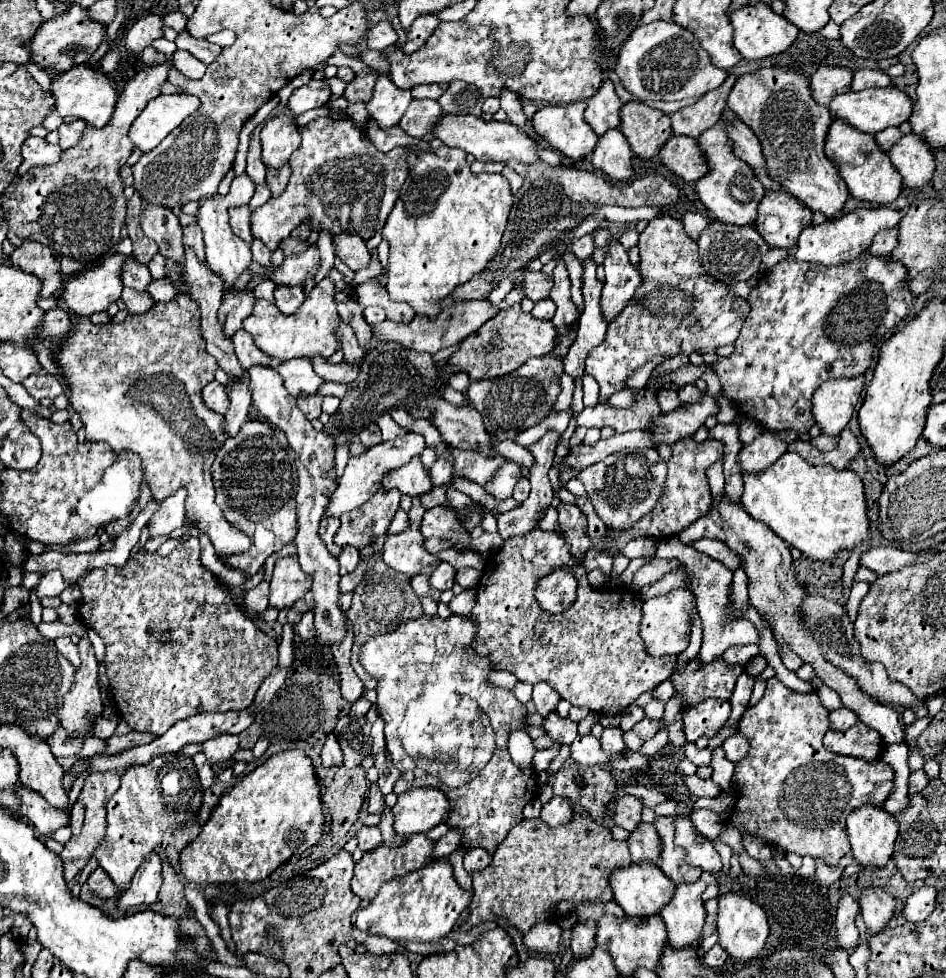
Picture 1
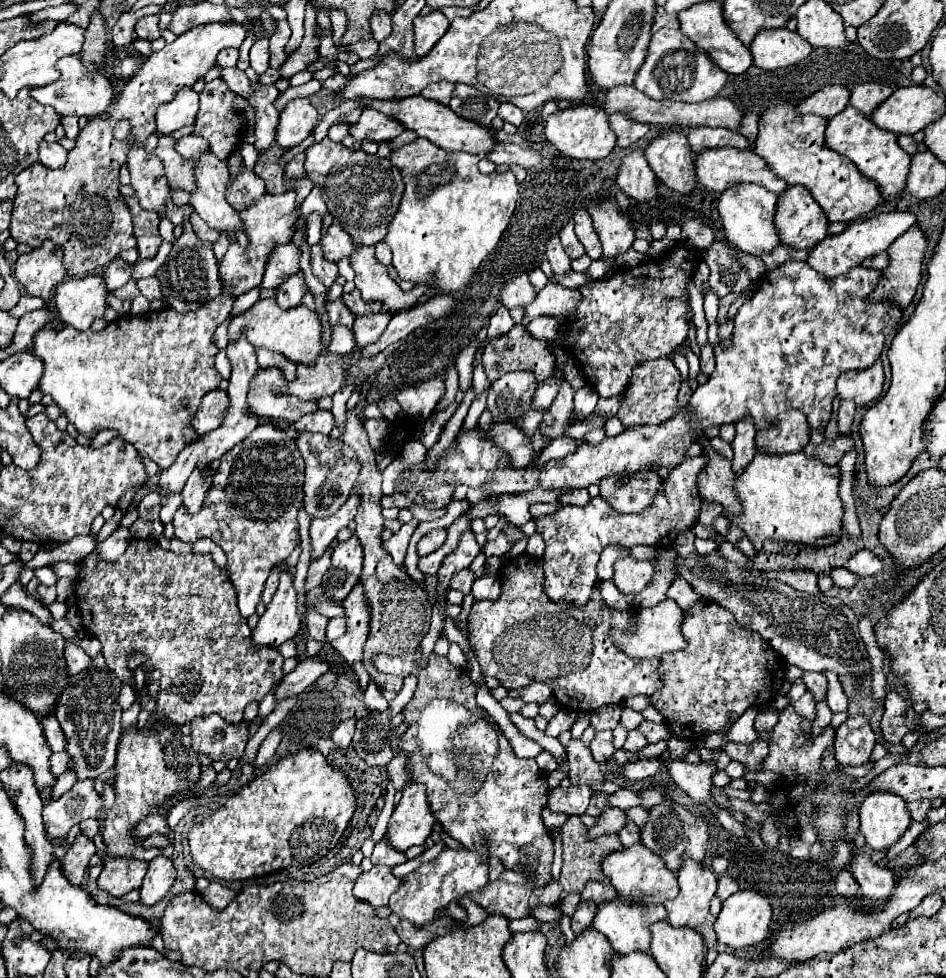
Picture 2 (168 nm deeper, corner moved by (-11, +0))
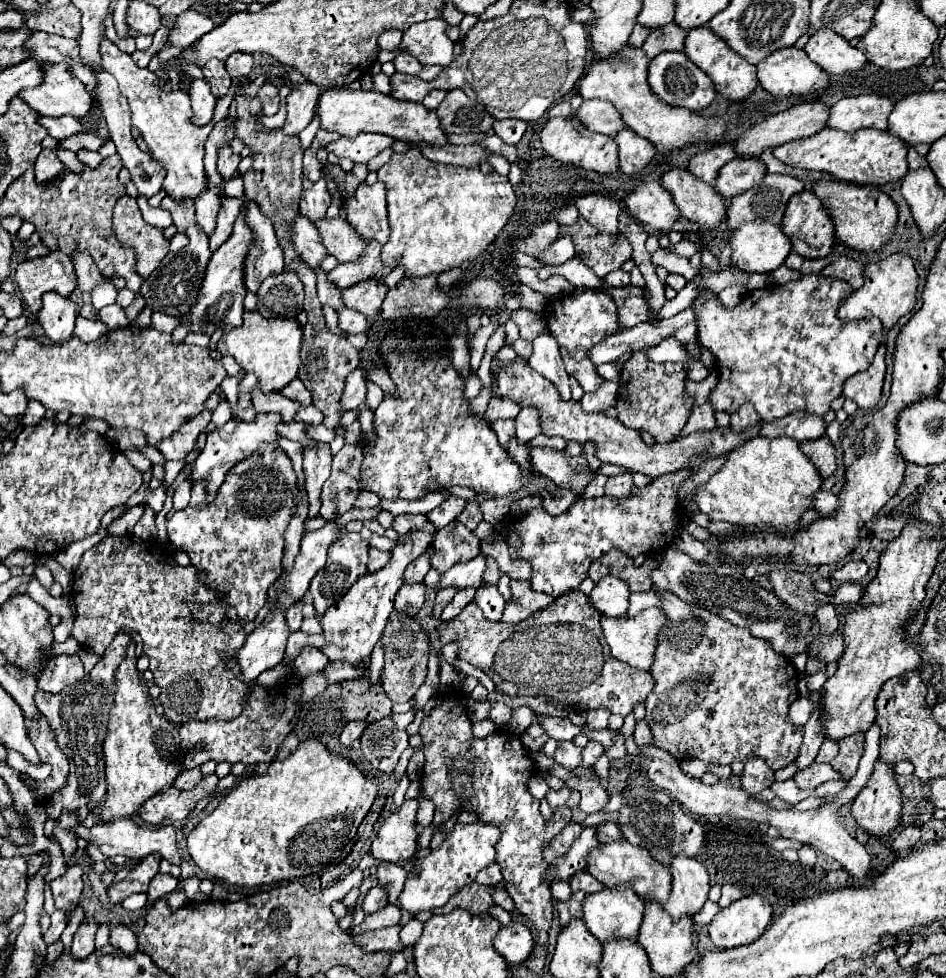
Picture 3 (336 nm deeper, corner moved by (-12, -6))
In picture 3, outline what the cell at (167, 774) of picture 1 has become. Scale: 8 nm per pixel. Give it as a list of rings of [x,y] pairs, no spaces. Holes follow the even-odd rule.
[[[134,641],[128,643],[126,655],[116,667],[114,707],[110,709],[108,717],[108,733],[102,741],[106,765],[106,801],[102,805],[100,817],[104,823],[134,815],[144,801],[154,797],[160,789],[170,787],[172,781],[184,771],[180,765],[178,725],[172,725],[166,717],[160,717],[154,711],[148,683],[136,669]]]

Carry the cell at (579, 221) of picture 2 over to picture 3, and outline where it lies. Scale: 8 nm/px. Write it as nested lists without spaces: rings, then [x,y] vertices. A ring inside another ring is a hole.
[[[568,205],[568,207],[562,207],[556,211],[556,221],[560,225],[574,225],[578,219],[578,209],[574,205]]]

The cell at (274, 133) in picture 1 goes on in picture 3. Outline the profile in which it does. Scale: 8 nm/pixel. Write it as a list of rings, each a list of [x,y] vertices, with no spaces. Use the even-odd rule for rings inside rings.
[[[306,81],[302,85],[296,85],[288,97],[286,97],[286,125],[284,125],[284,133],[288,135],[298,135],[314,117],[314,107],[318,103],[320,97],[320,89]]]

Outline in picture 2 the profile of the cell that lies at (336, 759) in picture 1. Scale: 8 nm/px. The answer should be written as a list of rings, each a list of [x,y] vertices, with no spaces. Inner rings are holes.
[[[347,719],[347,721],[341,721],[339,727],[333,731],[331,739],[335,743],[335,749],[347,749],[351,745],[351,739],[353,739],[353,733],[355,733],[355,719]]]

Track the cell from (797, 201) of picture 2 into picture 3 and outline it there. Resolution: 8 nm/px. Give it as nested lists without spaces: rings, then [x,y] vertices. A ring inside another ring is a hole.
[[[804,189],[802,193],[796,193],[790,197],[788,207],[784,211],[784,219],[782,219],[782,231],[790,237],[792,251],[806,259],[824,259],[826,255],[832,253],[832,249],[836,245],[834,221],[830,219],[822,201],[816,197],[816,193],[812,189]]]

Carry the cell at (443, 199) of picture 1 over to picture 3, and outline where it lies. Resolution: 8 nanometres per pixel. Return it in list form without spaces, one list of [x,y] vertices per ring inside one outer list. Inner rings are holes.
[[[418,149],[406,153],[392,153],[390,161],[378,171],[378,181],[386,185],[388,201],[388,221],[390,221],[390,239],[382,247],[382,261],[392,265],[394,259],[400,259],[400,265],[406,267],[408,277],[420,277],[430,273],[442,273],[460,265],[474,261],[502,231],[516,207],[516,195],[508,177],[492,173],[482,173],[480,167],[458,167],[428,161],[420,155]]]

